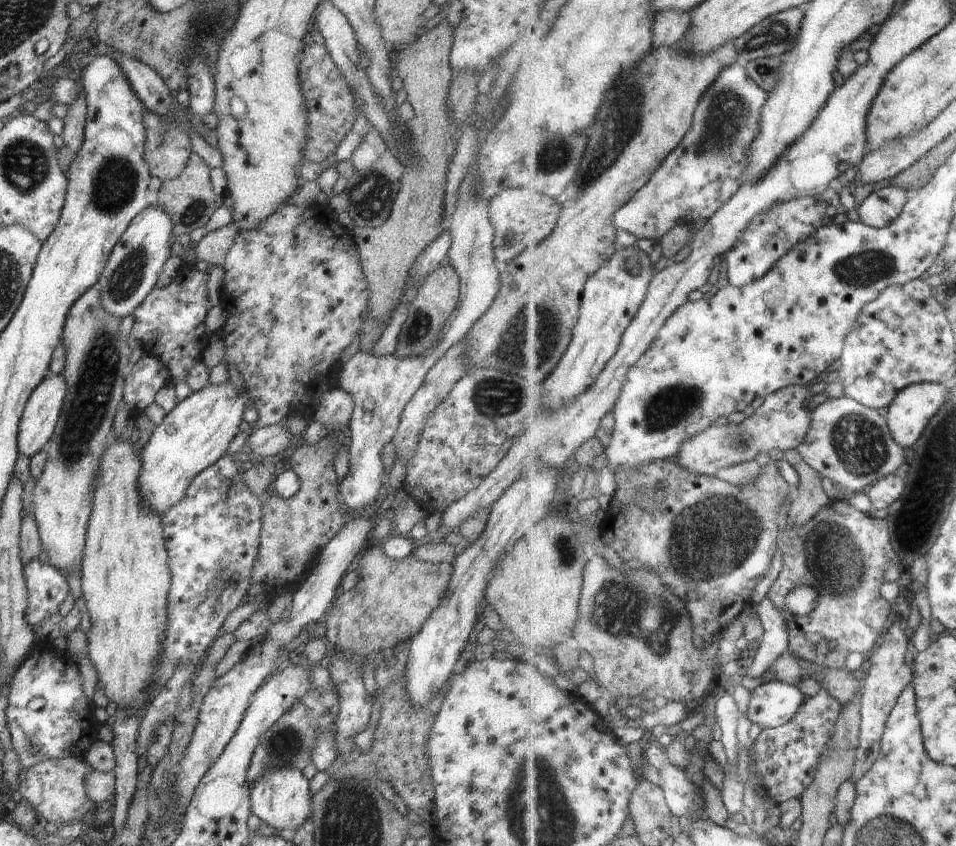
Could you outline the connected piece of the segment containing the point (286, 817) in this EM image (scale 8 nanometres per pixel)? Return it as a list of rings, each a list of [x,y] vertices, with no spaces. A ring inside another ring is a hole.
[[[284,767],[264,773],[249,790],[251,814],[274,830],[296,830],[311,816],[311,791],[308,779],[298,769]]]

